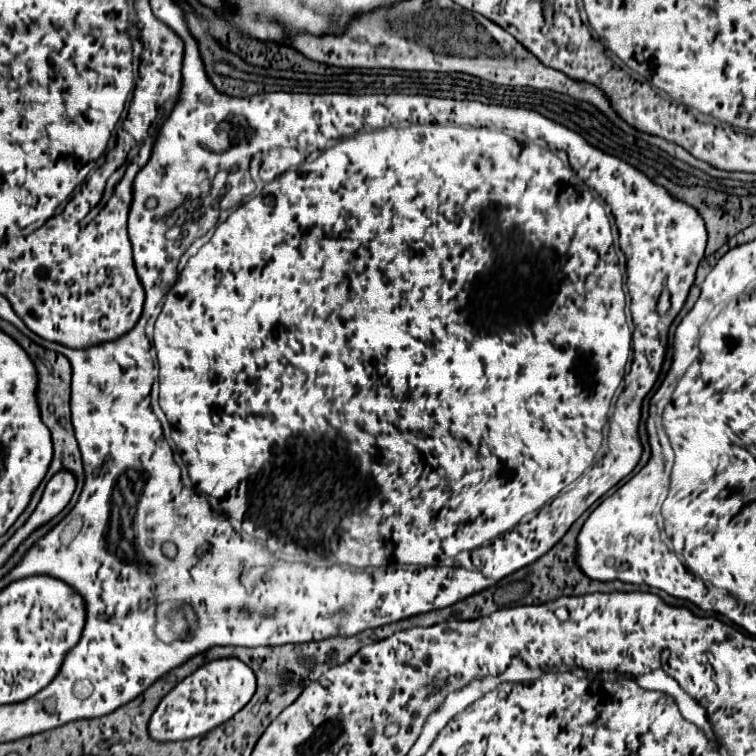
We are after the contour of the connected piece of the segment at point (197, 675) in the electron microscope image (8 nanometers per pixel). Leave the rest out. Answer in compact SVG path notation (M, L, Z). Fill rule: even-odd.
M237 658L213 660L181 680L157 706L149 720L149 736L155 742L191 740L231 720L255 694L255 674Z

